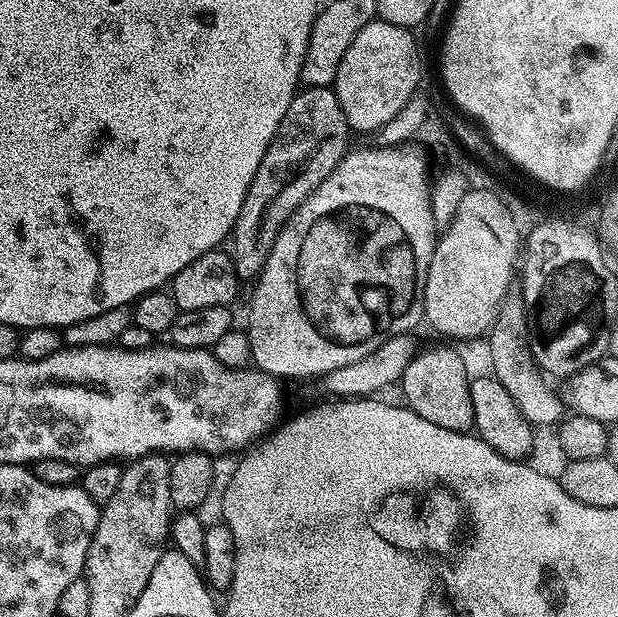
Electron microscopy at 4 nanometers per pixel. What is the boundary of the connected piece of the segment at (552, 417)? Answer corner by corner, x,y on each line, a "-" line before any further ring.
506,295
502,298
500,305
497,306
497,316
493,318
493,324
487,334
489,340
489,361
493,364
491,369
492,376
497,378
499,383
503,383
503,387
507,387
511,399
515,399
515,403
519,407
519,411
523,411
523,415
528,419
530,425
540,427
540,425
556,426
562,420
561,405
563,409
563,401
553,394
553,389
548,385
546,374
542,373
537,367
536,361
533,359
533,352
529,346
529,319
530,316
525,312
525,299
520,295

